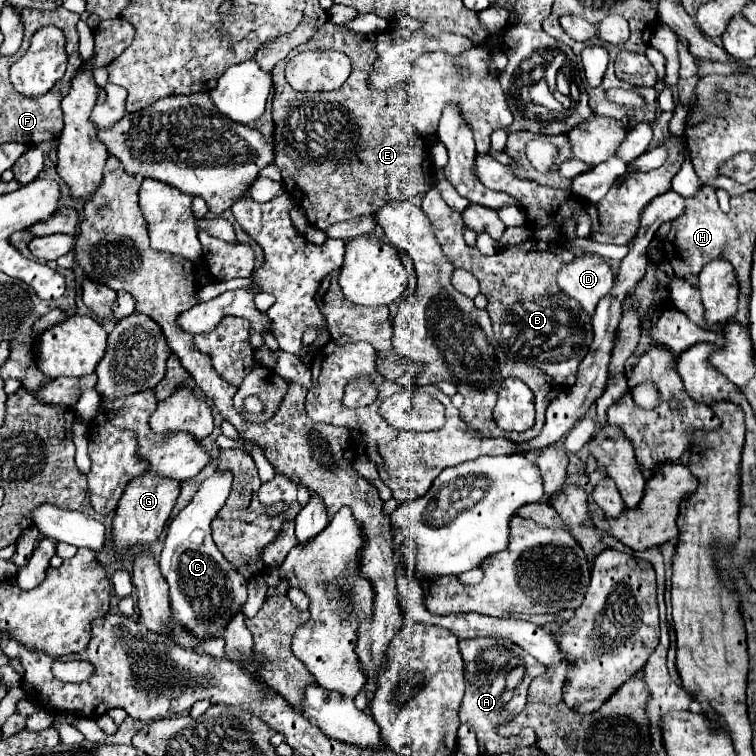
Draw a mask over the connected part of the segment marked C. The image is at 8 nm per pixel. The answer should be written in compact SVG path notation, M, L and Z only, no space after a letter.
M214 472L206 478L192 502L172 520L164 540L164 550L160 554L160 572L170 586L170 608L174 618L198 640L220 638L222 630L226 630L228 622L246 602L246 578L240 576L228 560L224 560L222 552L218 552L210 528L212 518L228 498L230 486L230 472Z

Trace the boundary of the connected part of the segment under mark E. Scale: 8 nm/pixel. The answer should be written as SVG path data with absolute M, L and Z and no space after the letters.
M326 22L326 24L324 24L324 26L322 26L322 28L320 28L320 30L318 30L318 32L316 32L316 34L314 34L314 38L312 38L312 40L310 40L310 48L314 48L314 50L340 50L340 52L346 52L346 56L348 56L348 58L350 58L350 60L352 60L352 74L350 74L350 78L348 78L348 80L346 80L346 82L344 82L344 86L342 86L342 88L338 88L338 90L334 90L334 92L296 92L296 90L294 90L294 88L292 88L292 86L288 86L288 82L286 82L286 80L284 80L284 66L286 66L286 60L280 60L280 62L278 62L278 64L276 64L276 66L274 66L274 70L272 70L272 86L274 86L274 96L272 96L272 120L274 120L274 140L276 140L276 160L274 160L274 162L276 162L276 166L278 166L278 168L280 168L280 170L282 170L282 182L284 182L284 188L286 188L286 192L288 192L288 194L290 194L290 196L292 196L292 198L294 198L294 202L296 202L296 204L298 204L298 206L300 206L300 208L304 208L304 214L306 214L306 216L308 216L308 222L310 222L310 224L312 224L312 226L316 226L316 228L318 228L318 230L322 230L322 232L324 232L324 230L328 230L328 228L330 228L330 226L332 226L332 224L338 224L338 222L342 222L342 220L348 220L348 218L358 218L358 216L364 216L364 214L376 214L376 212L378 212L378 210L380 210L380 208L384 208L384 204L390 204L390 202L392 202L392 200L410 200L410 199L411 199L411 200L413 200L413 202L414 202L414 201L415 201L415 203L417 203L417 200L420 200L420 201L419 201L419 203L421 203L421 199L416 199L416 198L417 198L417 197L418 197L418 196L420 196L420 195L423 195L423 194L425 194L425 193L426 193L426 190L428 190L428 188L432 188L432 180L430 180L430 162L428 162L428 142L426 142L426 140L424 140L424 138L422 138L422 136L418 136L418 132L416 132L416 130L414 130L414 126L412 126L412 122L410 122L410 118L409 118L409 114L408 114L408 104L407 104L407 93L406 93L406 91L405 91L405 85L406 85L406 84L405 84L405 82L400 82L400 84L396 84L396 86L394 86L394 88L390 88L390 90L386 90L386 92L378 92L378 90L376 90L376 88L372 88L372 86L370 86L370 84L368 84L368 76L370 76L370 72L372 72L372 68L374 68L374 62L376 62L376 34L356 34L356 32L348 32L348 30L344 30L344 28L342 28L342 26L338 26L338 24L334 24L334 22Z

